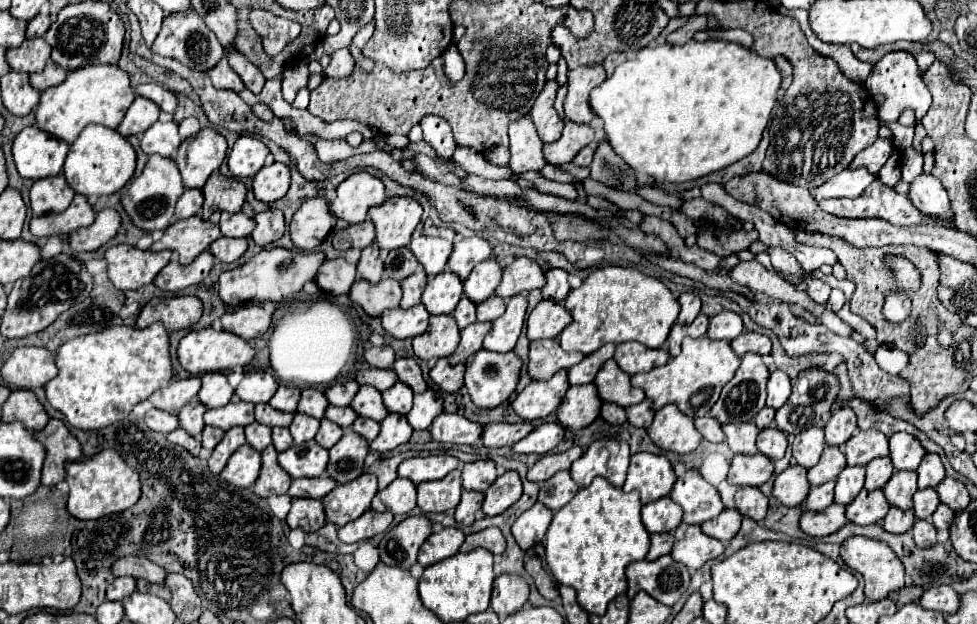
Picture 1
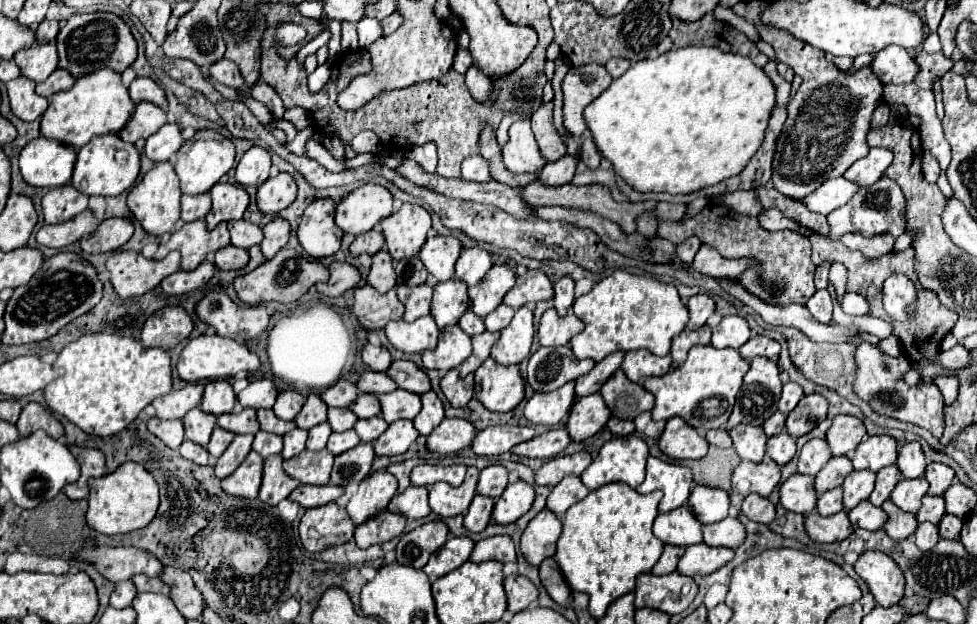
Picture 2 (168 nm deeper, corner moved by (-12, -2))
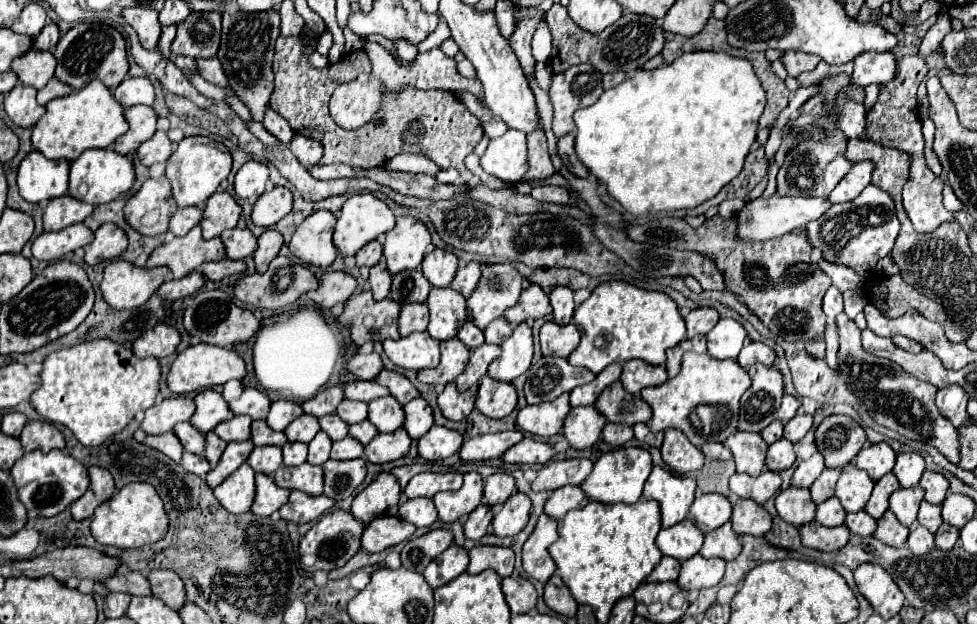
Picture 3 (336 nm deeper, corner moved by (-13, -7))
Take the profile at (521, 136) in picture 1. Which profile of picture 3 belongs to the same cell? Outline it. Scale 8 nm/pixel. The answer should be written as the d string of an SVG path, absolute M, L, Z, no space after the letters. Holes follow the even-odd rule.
M508 129L502 137L490 139L480 165L486 173L500 177L506 183L520 183L528 171L526 135L516 129Z

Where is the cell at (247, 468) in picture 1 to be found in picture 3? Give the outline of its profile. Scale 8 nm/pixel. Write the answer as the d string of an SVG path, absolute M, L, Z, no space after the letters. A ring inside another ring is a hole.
M244 463L232 477L228 477L220 487L214 489L216 499L220 505L230 513L246 513L252 507L252 501L256 497L256 483L254 483L254 469Z

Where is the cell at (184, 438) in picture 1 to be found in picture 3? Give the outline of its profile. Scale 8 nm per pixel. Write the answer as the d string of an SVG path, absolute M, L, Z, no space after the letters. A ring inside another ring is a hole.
M188 451L182 455L182 465L184 465L184 469L188 469L190 473L200 475L200 477L204 477L210 471L210 465L202 455L192 455Z

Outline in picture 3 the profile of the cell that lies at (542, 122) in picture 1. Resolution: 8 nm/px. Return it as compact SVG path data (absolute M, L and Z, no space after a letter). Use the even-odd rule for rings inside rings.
M540 129L528 133L528 163L530 163L530 169L522 181L546 179L554 173L554 165L550 161L548 147L546 147L546 137L544 137L544 131Z

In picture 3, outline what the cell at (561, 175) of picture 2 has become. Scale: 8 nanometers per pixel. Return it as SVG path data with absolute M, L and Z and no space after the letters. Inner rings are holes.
M544 185L544 187L534 187L530 193L536 201L544 203L560 203L566 205L570 199L570 193L566 187L554 187L554 185Z

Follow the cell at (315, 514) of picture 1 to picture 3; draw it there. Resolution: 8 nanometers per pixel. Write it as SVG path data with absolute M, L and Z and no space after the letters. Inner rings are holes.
M334 509L326 515L322 515L314 525L312 529L300 539L300 565L304 571L318 571L318 569L324 569L324 571L332 571L332 569L338 569L342 567L354 553L360 551L360 537L362 537L362 531L364 531L364 525L352 517L350 511L344 511L344 509Z

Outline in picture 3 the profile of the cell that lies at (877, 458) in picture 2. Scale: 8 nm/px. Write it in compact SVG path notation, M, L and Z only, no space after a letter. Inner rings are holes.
M876 443L856 455L856 467L864 469L872 481L878 481L882 475L894 469L894 459L896 453L888 443Z

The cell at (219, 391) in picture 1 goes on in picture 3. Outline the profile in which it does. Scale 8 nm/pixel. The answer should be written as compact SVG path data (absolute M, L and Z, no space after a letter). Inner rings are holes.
M204 389L200 391L196 397L196 413L192 415L190 423L200 429L202 433L212 431L218 423L228 421L234 417L234 413L228 409L228 403L224 399L222 393L214 391L214 389Z

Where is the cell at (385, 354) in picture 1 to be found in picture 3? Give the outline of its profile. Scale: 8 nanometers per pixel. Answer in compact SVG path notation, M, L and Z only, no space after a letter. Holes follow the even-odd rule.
M378 353L368 355L354 355L348 363L348 371L356 375L356 379L376 379L376 375L384 369L382 359Z

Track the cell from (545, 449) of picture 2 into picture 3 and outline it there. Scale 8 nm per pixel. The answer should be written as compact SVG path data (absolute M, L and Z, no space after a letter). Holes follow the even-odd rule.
M522 439L518 445L514 445L512 449L508 449L504 453L504 461L506 463L526 463L526 465L534 465L534 463L548 463L550 459L554 459L556 451L552 443L544 443L544 441L536 441L536 439Z

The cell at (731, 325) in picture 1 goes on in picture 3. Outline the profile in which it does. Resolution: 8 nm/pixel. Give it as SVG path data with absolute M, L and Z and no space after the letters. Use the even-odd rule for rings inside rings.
M720 319L716 327L706 335L708 353L716 359L736 359L746 341L742 323L734 319Z

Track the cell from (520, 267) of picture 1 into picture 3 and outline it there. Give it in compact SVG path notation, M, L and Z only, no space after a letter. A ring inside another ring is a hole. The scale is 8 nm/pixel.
M530 285L528 289L522 289L520 293L520 299L514 307L510 307L504 317L510 321L510 323L522 323L522 321L528 321L528 319L538 319L538 317L546 317L552 313L552 307L550 307L550 301L548 301L548 295L542 291L540 285Z

